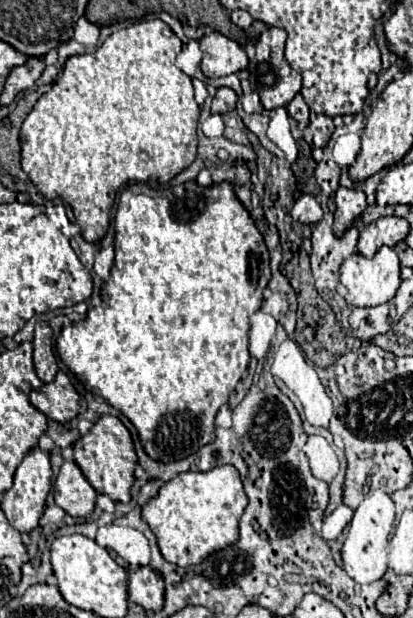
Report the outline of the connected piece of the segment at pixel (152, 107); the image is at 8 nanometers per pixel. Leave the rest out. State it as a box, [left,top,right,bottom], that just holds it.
[20,18,200,242]

